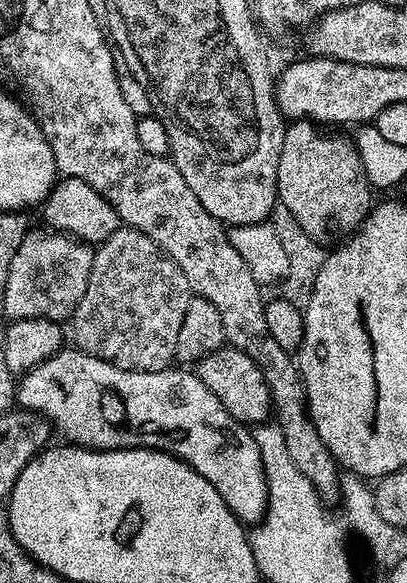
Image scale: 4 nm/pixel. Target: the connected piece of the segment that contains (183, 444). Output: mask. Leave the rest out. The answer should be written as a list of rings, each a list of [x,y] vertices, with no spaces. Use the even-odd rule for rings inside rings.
[[[66,346],[52,358],[48,358],[42,364],[37,364],[34,368],[28,369],[21,379],[17,381],[16,400],[25,411],[36,412],[45,416],[57,431],[59,428],[70,439],[67,441],[71,445],[83,448],[96,448],[104,452],[116,450],[117,448],[154,448],[158,452],[169,452],[170,455],[178,457],[179,460],[184,461],[188,466],[192,466],[196,470],[196,474],[200,474],[214,487],[216,494],[220,494],[220,498],[224,498],[228,510],[232,510],[235,519],[241,520],[243,525],[253,526],[266,513],[266,503],[268,502],[266,471],[260,456],[260,446],[256,446],[254,441],[253,431],[236,418],[232,418],[232,414],[228,414],[228,410],[224,410],[220,398],[216,398],[216,394],[212,394],[212,390],[208,390],[208,386],[204,386],[204,382],[200,382],[197,374],[193,371],[176,367],[178,366],[169,366],[159,372],[129,372],[128,369],[114,368],[108,362],[81,352],[74,346]]]

